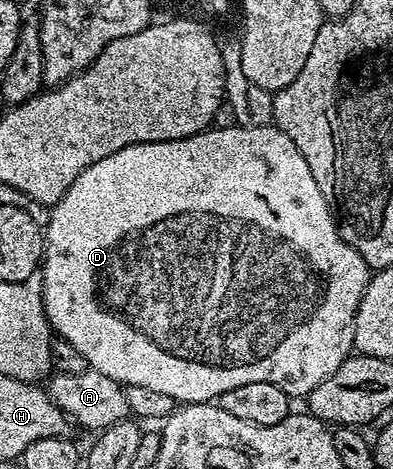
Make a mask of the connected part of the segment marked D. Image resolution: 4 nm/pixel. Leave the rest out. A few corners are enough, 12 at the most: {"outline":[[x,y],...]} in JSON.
{"outline":[[276,126],[124,146],[46,317],[182,404],[309,397],[372,270]]}

